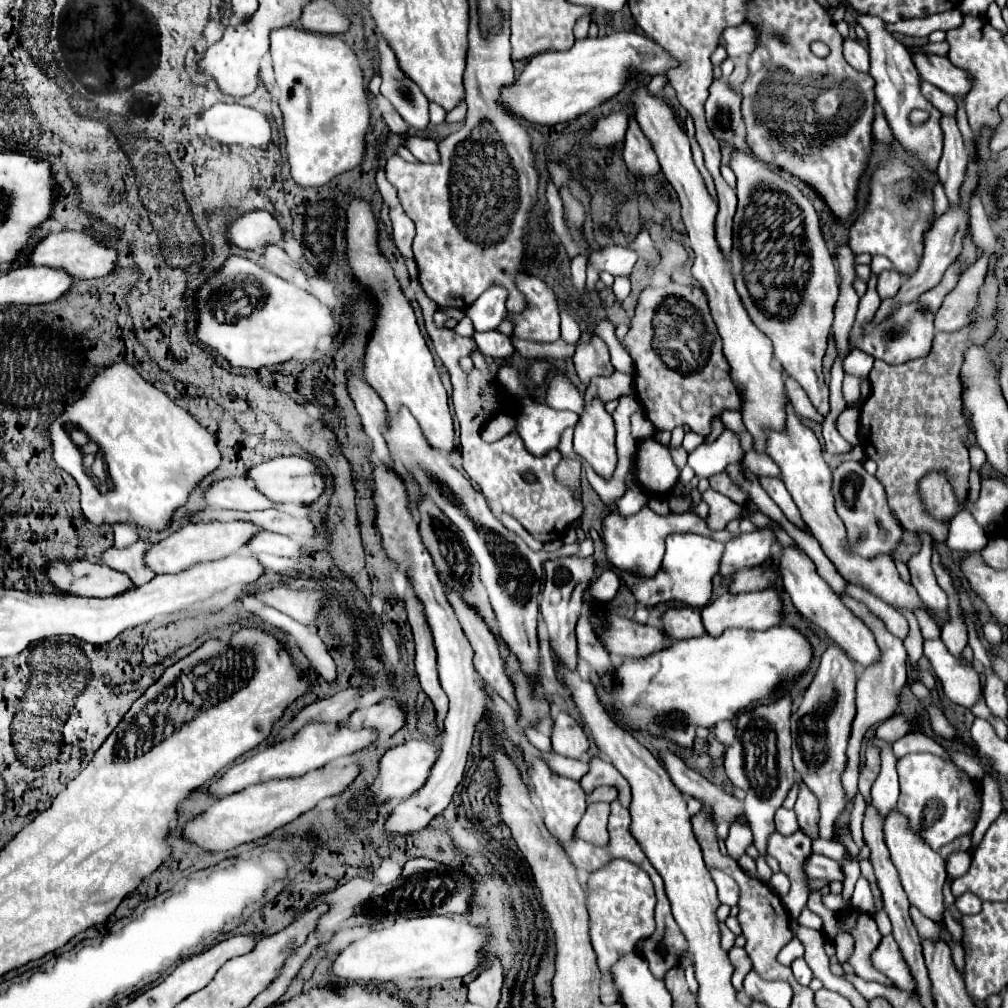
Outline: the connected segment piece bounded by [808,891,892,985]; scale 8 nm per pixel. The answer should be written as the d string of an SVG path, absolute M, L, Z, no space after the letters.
M820 891L810 893L810 897L808 897L808 909L814 911L814 913L818 913L818 915L822 917L822 921L824 921L822 933L828 937L828 941L836 943L836 935L838 935L838 933L848 933L848 935L852 935L852 939L854 939L854 951L852 951L852 955L848 957L848 963L852 965L852 969L854 969L854 973L856 973L858 977L862 977L862 979L866 979L866 981L878 981L878 983L884 983L884 985L892 985L892 983L888 983L888 979L886 979L880 971L872 969L872 963L868 963L868 957L872 955L872 949L876 949L876 945L880 943L880 937L882 937L880 931L878 931L878 927L876 927L876 921L872 919L872 915L868 915L868 913L864 913L864 911L858 911L858 909L852 909L852 911L846 911L846 913L842 913L842 915L836 915L836 911L828 909L828 907L822 903L822 893L820 893Z

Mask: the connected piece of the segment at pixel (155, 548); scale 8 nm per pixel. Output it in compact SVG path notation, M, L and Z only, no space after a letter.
M244 521L188 523L188 525L180 527L178 531L170 533L166 539L162 539L158 543L152 543L144 553L144 561L146 561L146 567L150 571L154 571L156 575L178 573L178 571L184 571L184 569L188 569L188 567L192 567L196 563L214 561L214 559L222 559L222 557L230 555L232 551L240 549L256 531L260 531L260 529L250 525L250 523L244 523Z

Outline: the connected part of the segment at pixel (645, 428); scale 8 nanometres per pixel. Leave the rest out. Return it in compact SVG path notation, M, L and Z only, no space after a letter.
M635 412L630 417L631 432L634 439L639 440L655 433L655 427L643 412Z

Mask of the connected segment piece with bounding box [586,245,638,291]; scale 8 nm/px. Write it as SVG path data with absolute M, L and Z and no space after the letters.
M604 247L598 253L591 253L586 271L586 291L594 291L595 283L599 280L602 271L611 273L612 276L624 276L630 278L630 271L636 263L638 255L636 251L628 247Z

